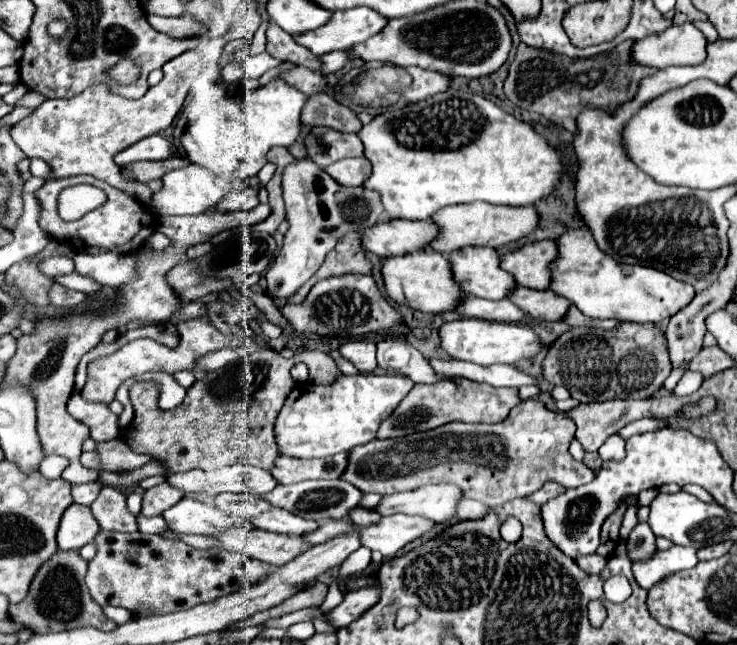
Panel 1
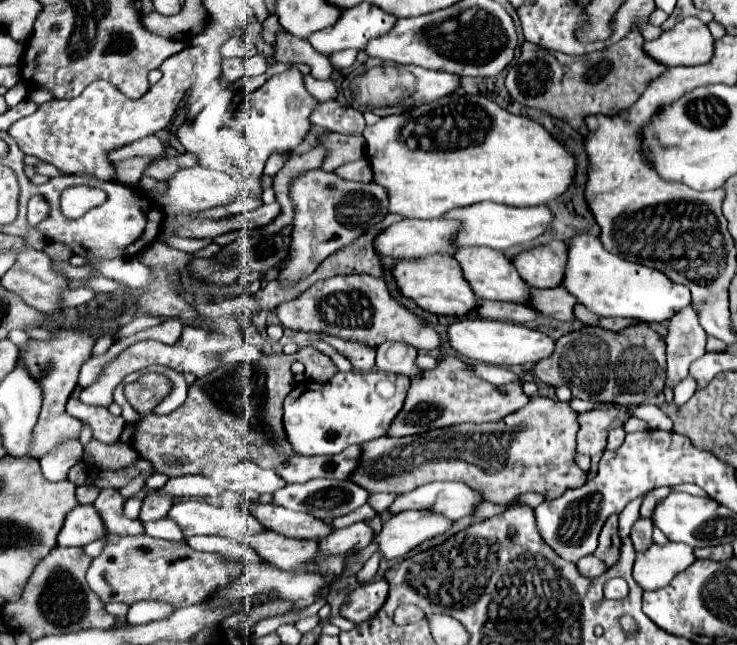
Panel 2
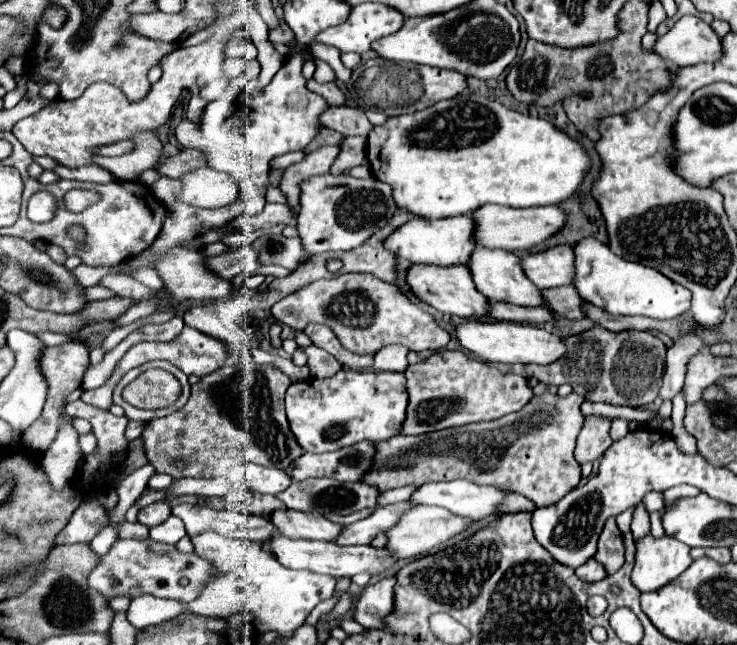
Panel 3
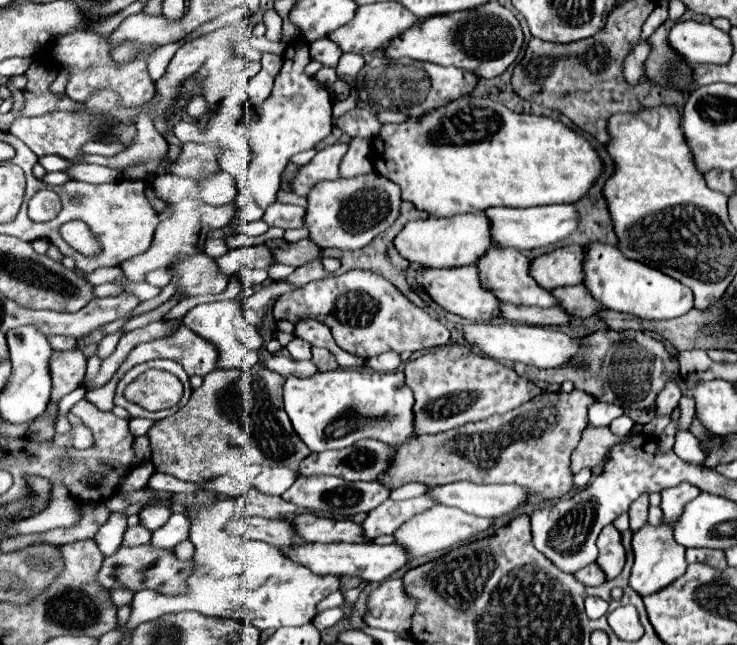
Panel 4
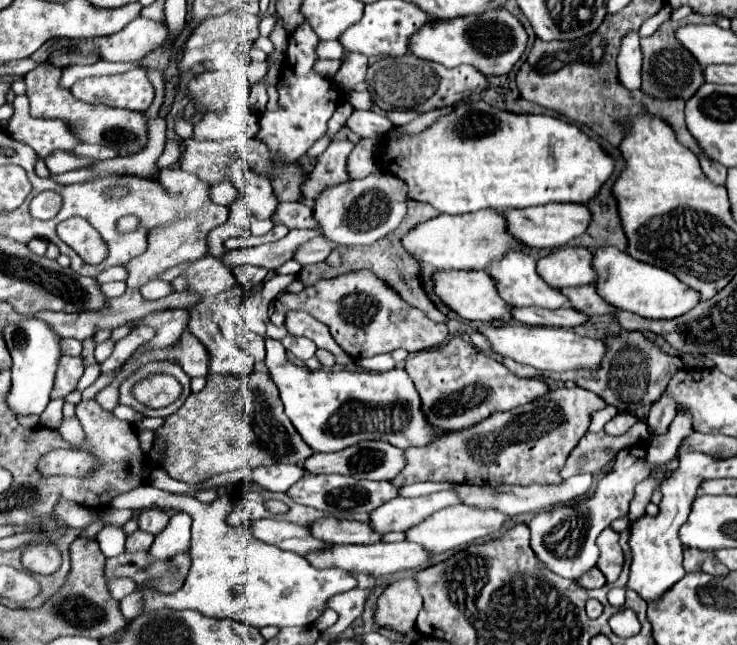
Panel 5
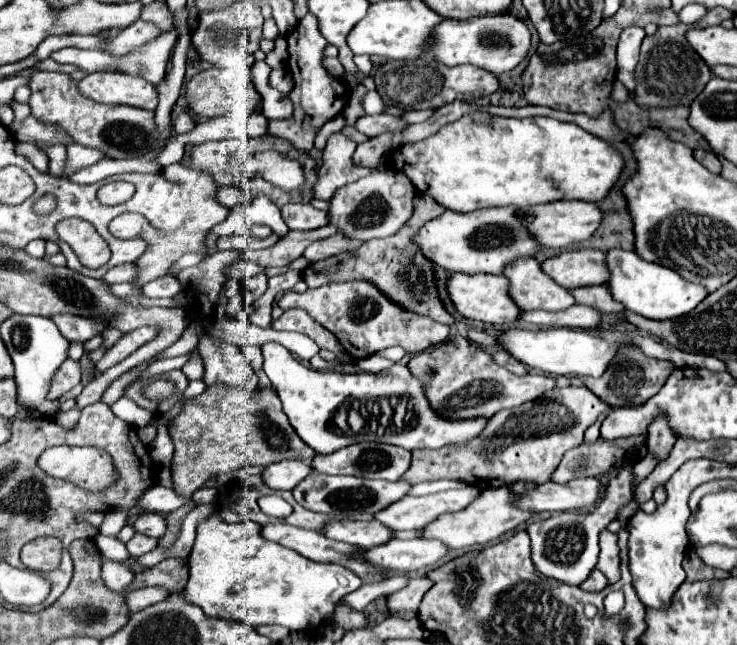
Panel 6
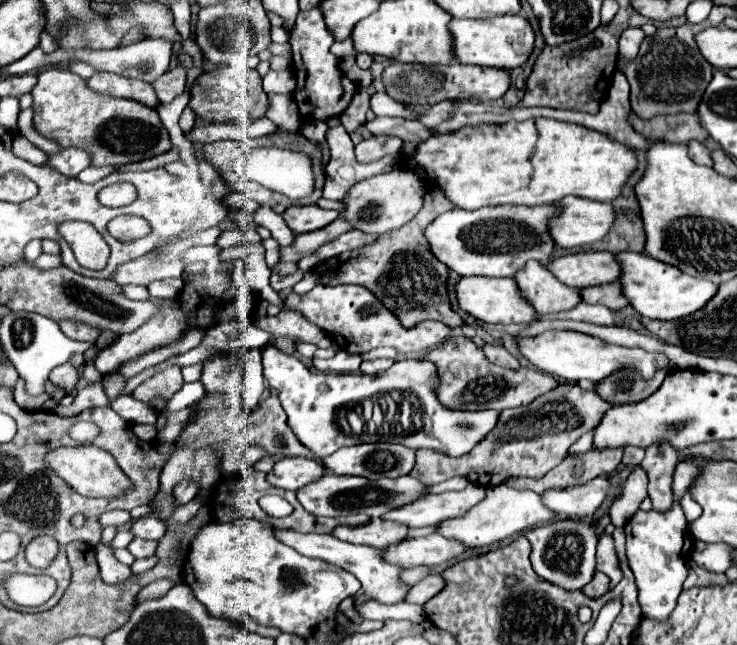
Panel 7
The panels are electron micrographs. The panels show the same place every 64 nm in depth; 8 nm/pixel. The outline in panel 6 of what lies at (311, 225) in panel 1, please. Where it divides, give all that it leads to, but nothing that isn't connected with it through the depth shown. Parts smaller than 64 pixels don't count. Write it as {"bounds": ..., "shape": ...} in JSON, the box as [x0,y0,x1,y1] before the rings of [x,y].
{"bounds":[330,170,418,240],"shape":[[[386,170],[386,172],[374,172],[372,176],[364,176],[336,192],[336,196],[330,200],[330,224],[336,224],[346,236],[358,238],[358,240],[372,240],[372,238],[386,238],[400,230],[402,224],[408,222],[408,218],[414,212],[414,198],[418,196],[418,190],[414,184],[404,176],[404,172]]]}

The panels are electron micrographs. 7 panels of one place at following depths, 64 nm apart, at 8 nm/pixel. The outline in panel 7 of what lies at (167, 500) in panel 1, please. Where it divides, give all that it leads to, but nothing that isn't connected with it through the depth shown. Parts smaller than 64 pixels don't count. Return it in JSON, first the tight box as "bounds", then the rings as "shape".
{"bounds":[130,514,166,540],"shape":[[[150,514],[146,518],[134,520],[130,526],[130,532],[132,532],[132,536],[142,538],[142,540],[160,540],[166,532],[166,526],[156,514]]]}

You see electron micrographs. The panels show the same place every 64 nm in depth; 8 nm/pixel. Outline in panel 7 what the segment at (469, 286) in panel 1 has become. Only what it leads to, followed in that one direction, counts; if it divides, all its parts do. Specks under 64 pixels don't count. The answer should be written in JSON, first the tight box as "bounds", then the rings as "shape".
{"bounds":[516,260,582,314],"shape":[[[530,260],[516,276],[520,292],[540,314],[558,314],[572,310],[582,302],[580,290],[562,284],[546,266]]]}

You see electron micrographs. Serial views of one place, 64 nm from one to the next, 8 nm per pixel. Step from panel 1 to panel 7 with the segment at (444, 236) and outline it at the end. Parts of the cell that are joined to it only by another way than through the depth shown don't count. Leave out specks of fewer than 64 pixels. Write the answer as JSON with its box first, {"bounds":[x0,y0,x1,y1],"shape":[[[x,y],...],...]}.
{"bounds":[550,196,616,248],"shape":[[[566,196],[560,204],[564,206],[564,212],[550,220],[550,232],[562,248],[594,244],[606,238],[616,220],[616,210],[612,204],[578,196]]]}

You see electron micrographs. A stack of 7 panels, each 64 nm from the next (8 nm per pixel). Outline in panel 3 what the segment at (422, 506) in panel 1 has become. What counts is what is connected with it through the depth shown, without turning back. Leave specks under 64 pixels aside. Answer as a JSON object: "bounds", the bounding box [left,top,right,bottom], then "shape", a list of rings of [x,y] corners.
{"bounds":[412,480,508,520],"shape":[[[452,480],[452,482],[436,482],[424,484],[416,490],[412,500],[416,504],[432,504],[442,506],[458,516],[470,516],[474,520],[482,520],[486,516],[496,514],[496,508],[508,496],[508,490],[494,486],[478,486],[470,480]]]}

